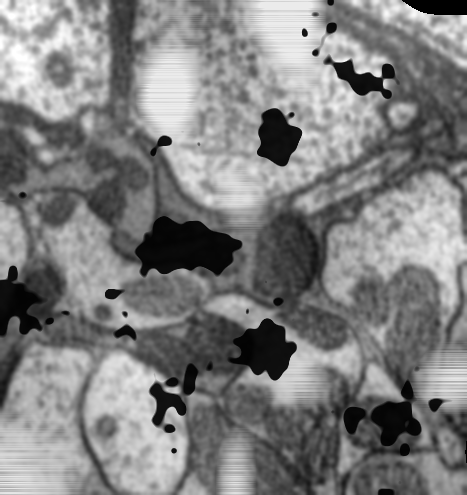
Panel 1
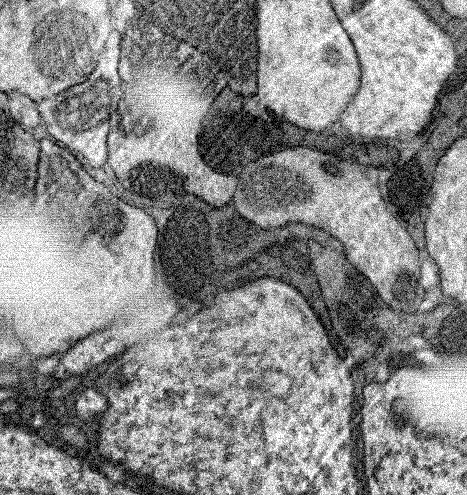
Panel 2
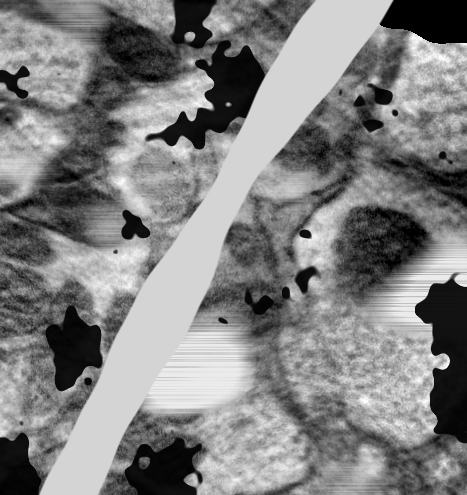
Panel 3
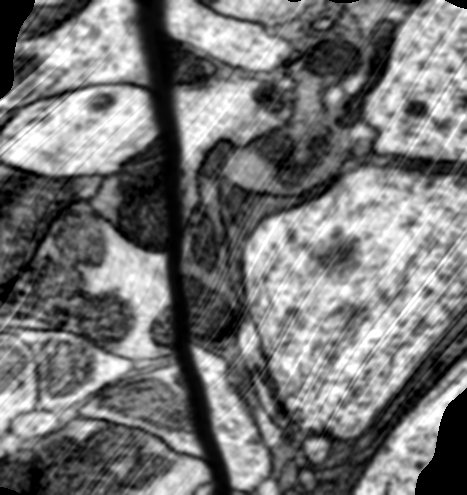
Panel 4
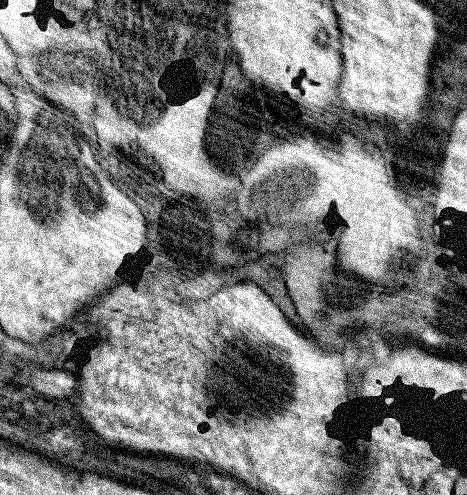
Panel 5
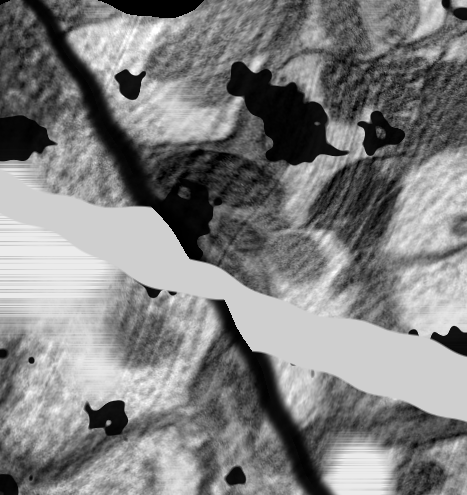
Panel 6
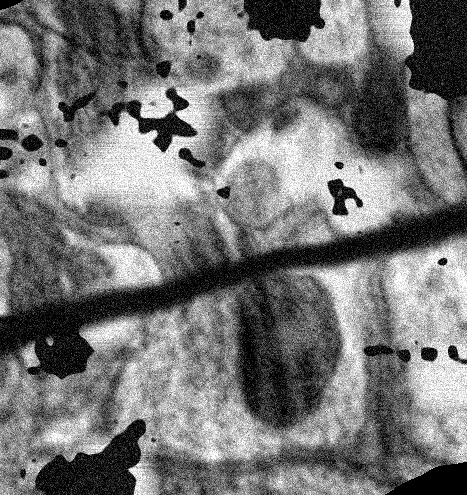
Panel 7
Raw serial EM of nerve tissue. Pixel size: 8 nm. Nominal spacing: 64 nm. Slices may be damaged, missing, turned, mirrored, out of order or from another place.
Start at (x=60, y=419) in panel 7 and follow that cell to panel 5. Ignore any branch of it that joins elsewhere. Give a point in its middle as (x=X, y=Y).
(x=53, y=384)

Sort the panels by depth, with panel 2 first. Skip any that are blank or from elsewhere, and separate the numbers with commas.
2, 1, 4, 6, 5, 3, 7

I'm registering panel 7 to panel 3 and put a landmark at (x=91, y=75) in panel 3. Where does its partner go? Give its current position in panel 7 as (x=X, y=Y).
(x=342, y=70)

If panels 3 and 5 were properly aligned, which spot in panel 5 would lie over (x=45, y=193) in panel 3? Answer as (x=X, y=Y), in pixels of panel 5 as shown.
(x=251, y=84)

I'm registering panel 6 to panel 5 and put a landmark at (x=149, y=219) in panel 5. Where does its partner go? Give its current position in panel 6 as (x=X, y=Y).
(x=224, y=145)

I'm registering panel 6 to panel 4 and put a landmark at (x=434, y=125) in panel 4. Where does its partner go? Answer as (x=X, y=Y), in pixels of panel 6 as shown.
(x=123, y=483)

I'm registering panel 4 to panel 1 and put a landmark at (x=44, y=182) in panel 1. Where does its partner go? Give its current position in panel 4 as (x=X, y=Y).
(x=310, y=92)

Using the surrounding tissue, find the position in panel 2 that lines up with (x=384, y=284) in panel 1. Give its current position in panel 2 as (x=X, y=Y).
(x=90, y=233)

